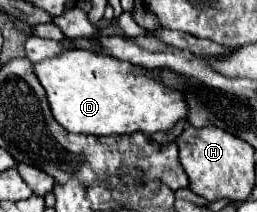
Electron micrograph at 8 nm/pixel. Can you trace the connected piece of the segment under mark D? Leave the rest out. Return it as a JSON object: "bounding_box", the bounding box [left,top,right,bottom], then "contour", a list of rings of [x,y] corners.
{"bounding_box":[34,48,186,134],"contour":[[[76,48],[38,62],[34,70],[46,90],[56,122],[74,134],[154,134],[168,132],[180,120],[186,120],[186,100],[182,100],[182,94],[166,88],[144,66]]]}

